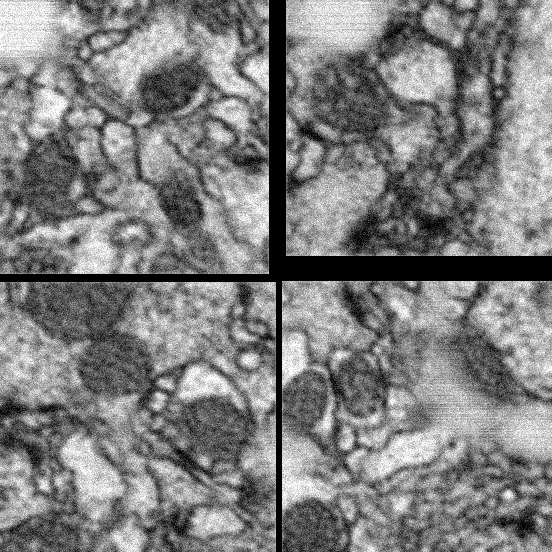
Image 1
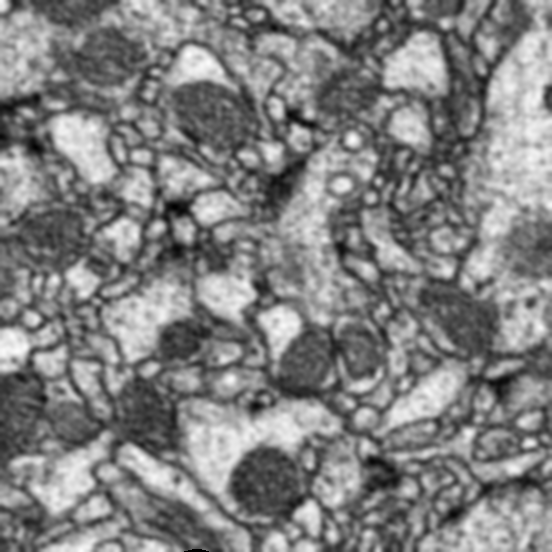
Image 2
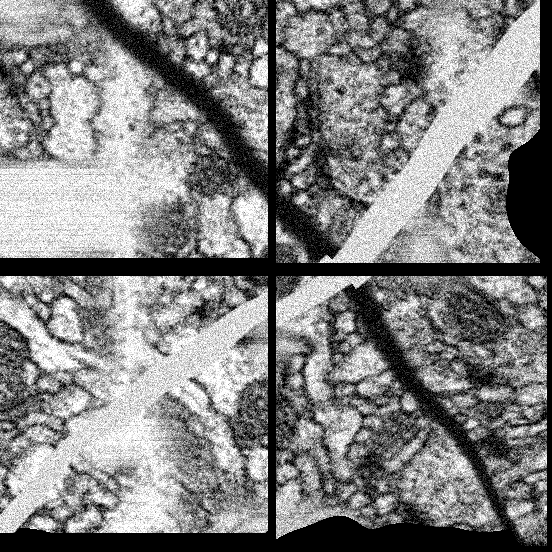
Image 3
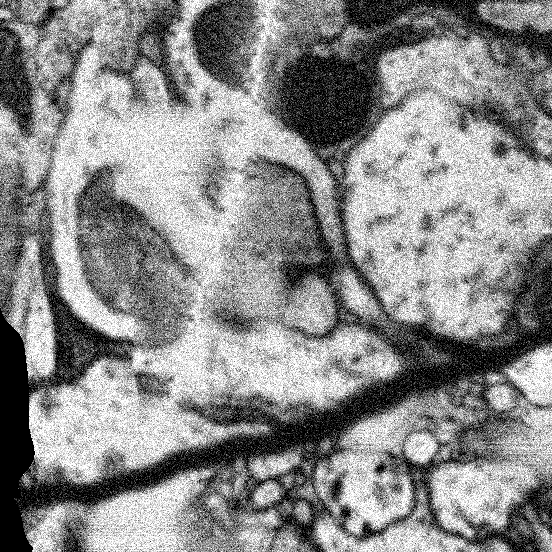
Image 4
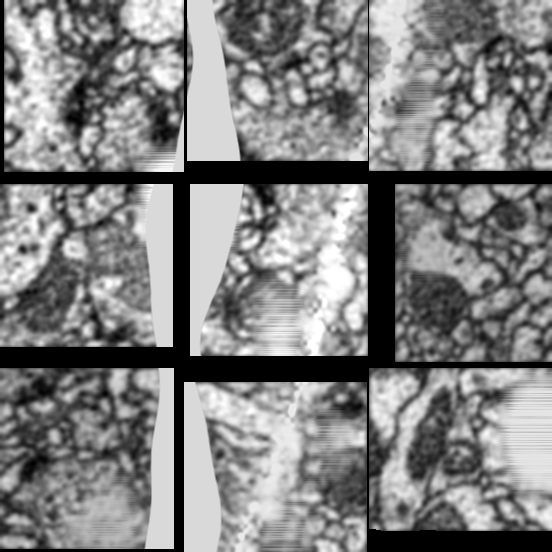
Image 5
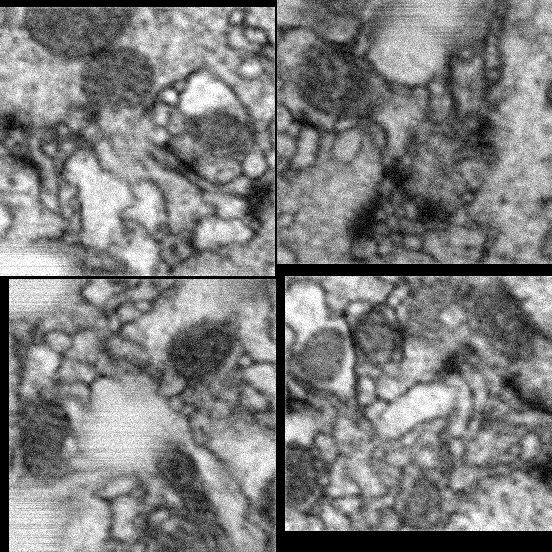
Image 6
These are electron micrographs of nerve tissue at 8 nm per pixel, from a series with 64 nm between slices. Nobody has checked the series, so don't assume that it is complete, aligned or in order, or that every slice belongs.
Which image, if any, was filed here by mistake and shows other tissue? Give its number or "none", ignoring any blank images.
4

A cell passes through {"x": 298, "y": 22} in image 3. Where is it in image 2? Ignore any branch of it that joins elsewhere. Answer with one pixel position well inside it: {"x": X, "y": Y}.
{"x": 411, "y": 128}

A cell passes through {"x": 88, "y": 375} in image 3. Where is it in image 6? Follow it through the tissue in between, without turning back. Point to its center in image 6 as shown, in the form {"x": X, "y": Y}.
{"x": 160, "y": 495}

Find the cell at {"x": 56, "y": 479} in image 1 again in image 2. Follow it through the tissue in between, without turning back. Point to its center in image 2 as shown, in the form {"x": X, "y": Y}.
{"x": 64, "y": 181}

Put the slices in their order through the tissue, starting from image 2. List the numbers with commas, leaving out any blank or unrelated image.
2, 1, 6, 5, 3

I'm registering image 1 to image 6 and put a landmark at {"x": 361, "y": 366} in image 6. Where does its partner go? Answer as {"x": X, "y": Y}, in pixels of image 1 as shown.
{"x": 342, "y": 412}

